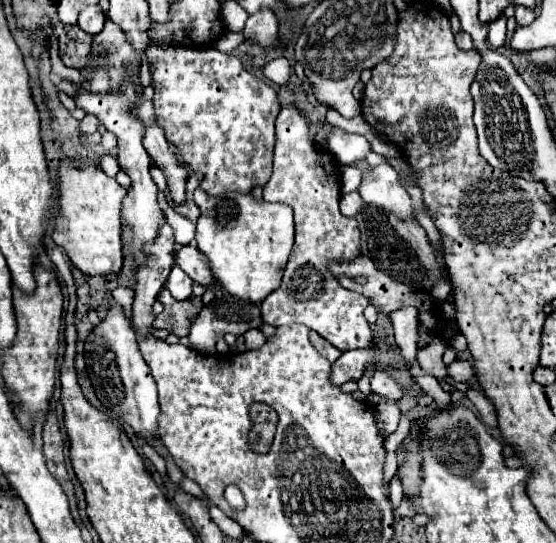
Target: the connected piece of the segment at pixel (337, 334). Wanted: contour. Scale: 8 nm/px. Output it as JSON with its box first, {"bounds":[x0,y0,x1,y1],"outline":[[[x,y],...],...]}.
{"bounds":[262,105,372,351],"outline":[[[294,105],[284,107],[276,119],[274,173],[264,185],[264,199],[282,201],[294,209],[296,239],[282,285],[262,301],[262,319],[274,327],[302,323],[320,333],[338,351],[368,349],[372,345],[372,329],[362,315],[368,299],[340,287],[326,267],[332,259],[354,259],[360,253],[358,223],[354,217],[344,217],[338,209],[338,181],[338,165],[310,141],[308,119]]]}

